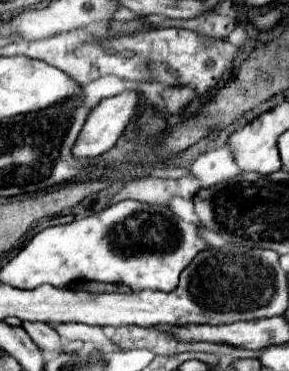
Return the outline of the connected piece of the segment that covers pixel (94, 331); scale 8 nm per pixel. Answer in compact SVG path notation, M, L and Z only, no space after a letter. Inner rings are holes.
M55 324L55 330L57 330L57 334L61 338L91 342L91 344L99 346L99 350L105 352L105 354L115 350L111 340L103 334L103 328L99 328L99 326L89 326L89 324Z

